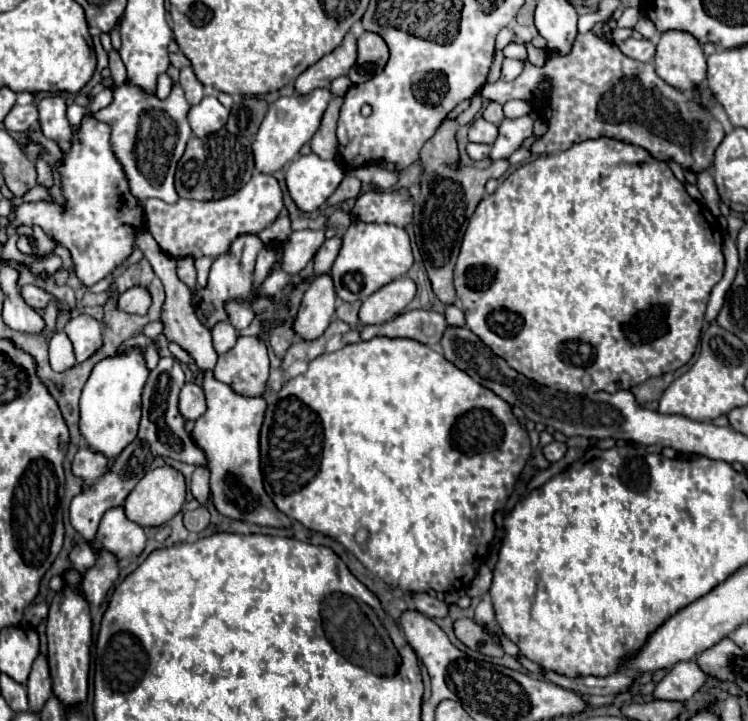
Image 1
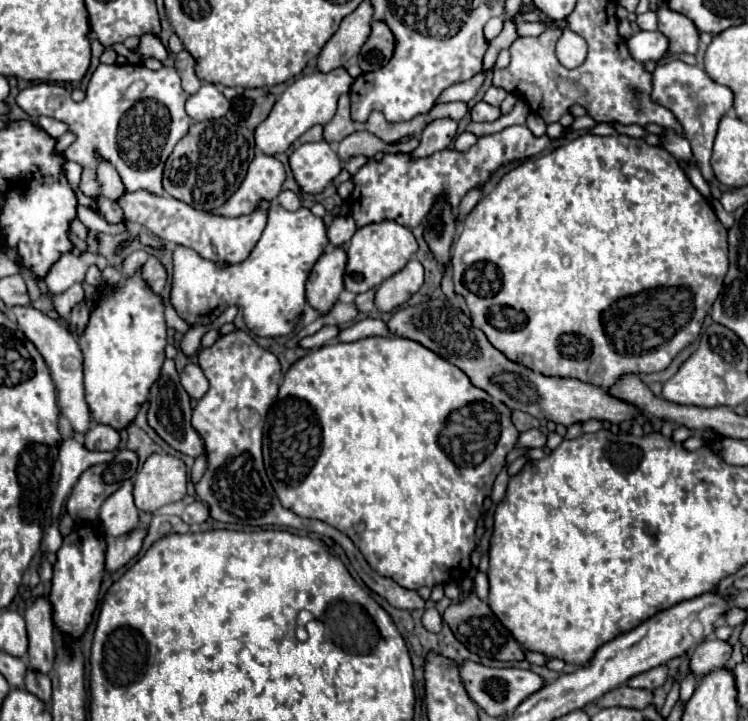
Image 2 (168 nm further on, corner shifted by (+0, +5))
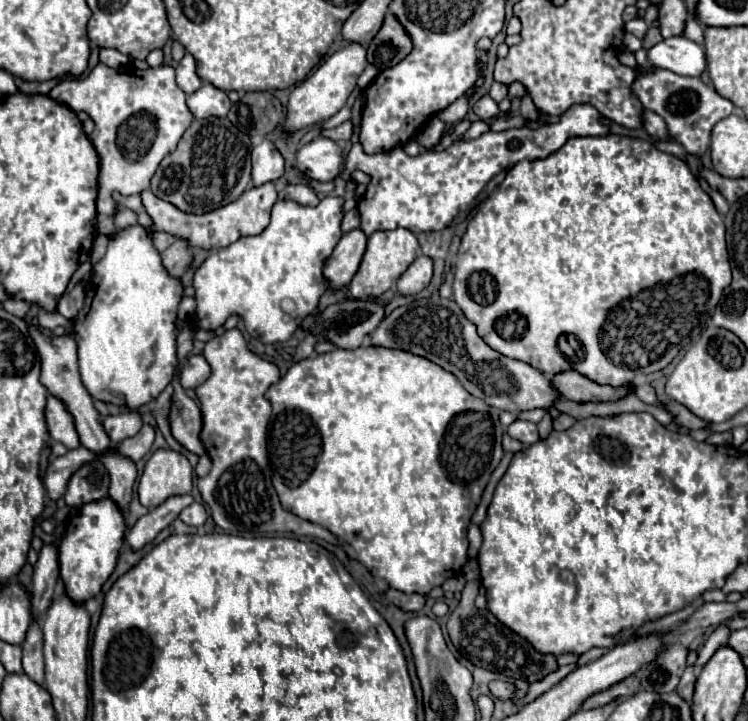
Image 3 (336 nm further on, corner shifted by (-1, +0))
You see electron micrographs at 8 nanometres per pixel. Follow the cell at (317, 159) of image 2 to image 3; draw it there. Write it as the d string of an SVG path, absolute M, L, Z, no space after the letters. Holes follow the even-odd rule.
M317 138L297 152L297 170L317 182L335 180L341 172L341 148L329 138Z

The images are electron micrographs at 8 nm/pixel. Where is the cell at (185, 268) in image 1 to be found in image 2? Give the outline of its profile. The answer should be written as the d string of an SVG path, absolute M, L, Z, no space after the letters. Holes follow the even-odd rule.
M276 205L276 207L270 209L268 225L266 225L260 241L256 243L252 253L240 263L232 263L232 265L214 263L210 259L200 257L194 249L178 245L174 249L174 283L172 283L170 301L176 307L178 315L190 327L192 325L208 325L226 307L236 305L244 311L246 327L254 335L260 335L260 337L288 335L296 327L296 323L302 315L302 309L306 305L306 279L308 279L308 273L312 271L314 263L318 261L318 257L324 253L326 247L328 247L328 235L326 235L326 225L324 225L322 217L312 215L312 211L306 209L306 207L300 207L298 211L286 211L284 207Z

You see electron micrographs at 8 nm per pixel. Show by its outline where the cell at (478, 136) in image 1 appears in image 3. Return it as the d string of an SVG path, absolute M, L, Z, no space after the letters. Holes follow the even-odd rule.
M483 96L477 100L477 104L473 106L473 112L483 120L483 122L491 122L493 118L497 118L501 114L499 106L491 100L491 96Z

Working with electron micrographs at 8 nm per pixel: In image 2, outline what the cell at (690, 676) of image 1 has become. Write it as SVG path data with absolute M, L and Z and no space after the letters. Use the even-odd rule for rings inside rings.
M706 639L690 653L690 671L698 677L704 677L712 669L720 669L732 655L730 641L720 639Z

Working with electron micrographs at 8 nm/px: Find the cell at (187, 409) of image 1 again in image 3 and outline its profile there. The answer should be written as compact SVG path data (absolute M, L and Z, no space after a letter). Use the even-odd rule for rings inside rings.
M189 356L181 368L181 386L185 390L197 388L209 378L209 374L211 374L211 368L203 356Z

